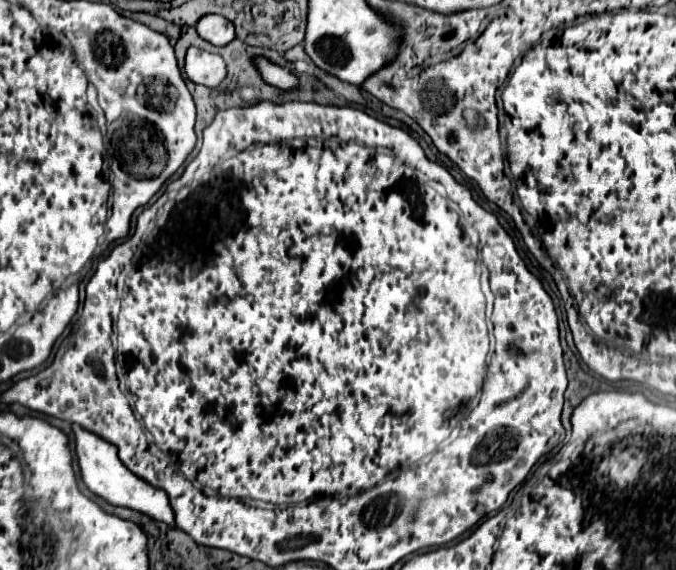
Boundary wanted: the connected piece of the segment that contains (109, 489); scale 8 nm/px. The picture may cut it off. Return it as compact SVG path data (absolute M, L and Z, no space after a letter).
M73 425L73 433L75 433L75 441L77 441L77 459L79 459L79 467L81 467L81 477L83 483L99 497L103 497L107 503L111 505L119 505L119 507L129 507L133 511L145 513L155 521L161 521L169 527L175 527L175 519L173 519L173 509L169 505L169 497L163 489L157 489L153 485L149 485L147 481L139 479L137 475L133 475L117 457L117 447L107 443L105 439L101 439L99 435L85 431L79 425Z

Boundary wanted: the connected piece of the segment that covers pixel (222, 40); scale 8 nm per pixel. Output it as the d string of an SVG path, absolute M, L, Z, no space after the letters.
M209 15L209 17L203 17L199 23L197 23L197 33L209 41L211 45L229 45L233 39L235 39L235 27L229 19L221 17L221 15Z

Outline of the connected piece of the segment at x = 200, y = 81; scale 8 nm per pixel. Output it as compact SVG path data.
M189 47L185 57L185 75L197 85L217 87L227 77L227 65L219 55Z

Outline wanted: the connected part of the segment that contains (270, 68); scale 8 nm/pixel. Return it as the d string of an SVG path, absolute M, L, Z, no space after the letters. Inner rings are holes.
M257 57L255 65L257 65L257 69L263 75L263 79L269 85L275 85L275 87L281 87L281 89L293 89L293 87L297 87L297 79L293 77L291 71L287 71L287 69L275 65L275 63L269 63L263 57Z

